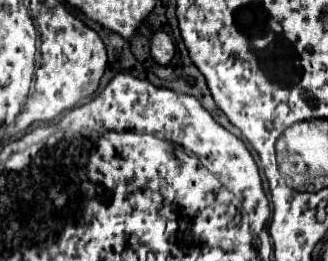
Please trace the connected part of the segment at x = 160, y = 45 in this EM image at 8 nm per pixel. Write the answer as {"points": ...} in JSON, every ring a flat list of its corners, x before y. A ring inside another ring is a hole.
{"points":[[159,30,151,36,151,56,155,62,159,64,169,64,171,58,175,54,175,46,171,42,171,38,167,36,167,32]]}

